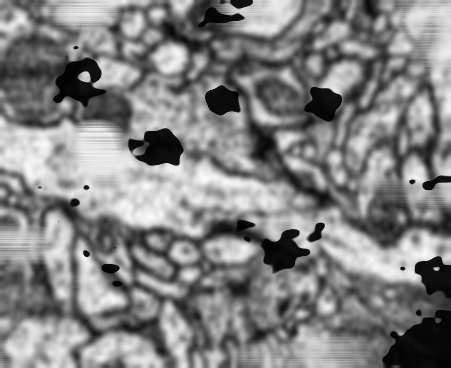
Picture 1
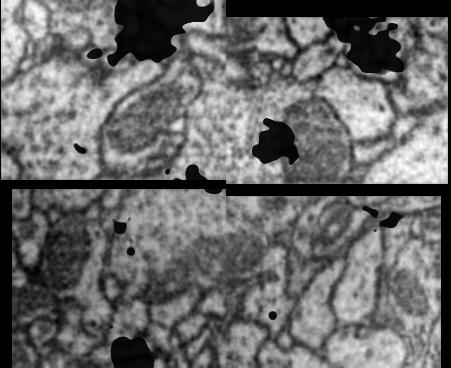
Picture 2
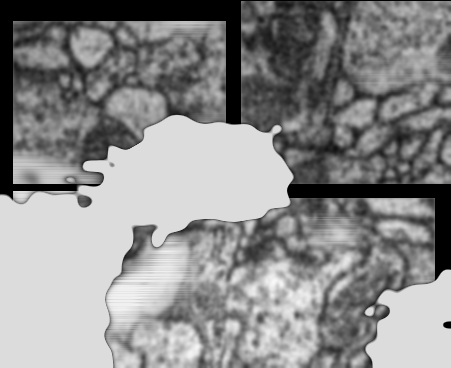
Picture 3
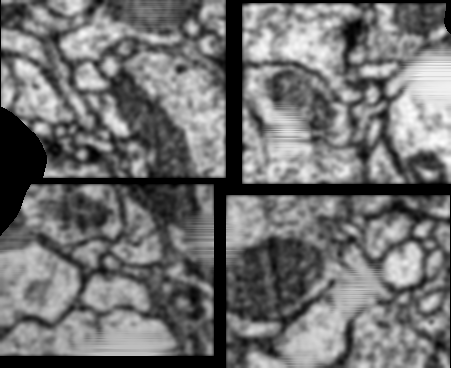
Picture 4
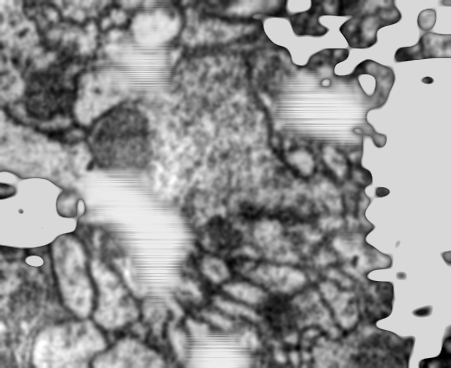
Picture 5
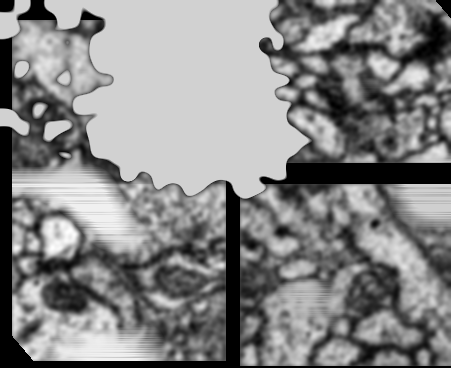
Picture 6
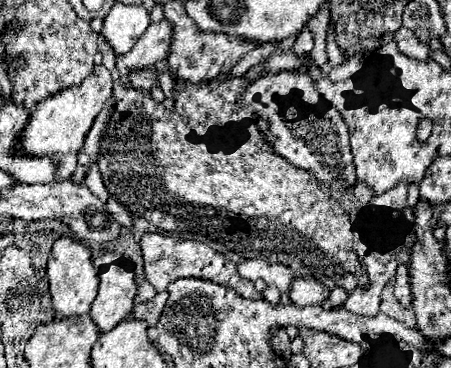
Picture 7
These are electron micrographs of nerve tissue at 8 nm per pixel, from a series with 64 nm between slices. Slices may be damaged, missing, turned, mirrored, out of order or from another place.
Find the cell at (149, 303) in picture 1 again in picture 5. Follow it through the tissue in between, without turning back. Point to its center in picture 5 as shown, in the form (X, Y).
(153, 315)

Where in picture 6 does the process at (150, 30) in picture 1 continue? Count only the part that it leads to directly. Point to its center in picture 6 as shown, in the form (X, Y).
(34, 242)

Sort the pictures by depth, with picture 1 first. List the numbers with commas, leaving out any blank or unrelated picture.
1, 6, 5, 3, 2, 4, 7

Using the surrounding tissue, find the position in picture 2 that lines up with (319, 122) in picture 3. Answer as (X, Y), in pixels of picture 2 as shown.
(90, 318)

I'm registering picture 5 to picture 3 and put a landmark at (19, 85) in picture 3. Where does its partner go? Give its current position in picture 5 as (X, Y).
(220, 65)

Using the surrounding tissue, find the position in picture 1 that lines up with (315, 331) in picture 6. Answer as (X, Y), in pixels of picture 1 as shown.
(395, 127)

